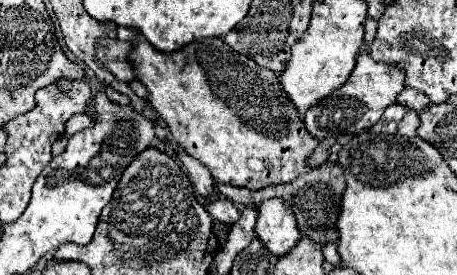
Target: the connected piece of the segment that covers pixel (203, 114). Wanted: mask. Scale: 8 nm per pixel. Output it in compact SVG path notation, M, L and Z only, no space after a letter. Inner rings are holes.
M136 34L136 46L134 46L134 52L130 54L132 62L136 64L136 74L138 74L138 80L148 88L150 96L148 96L148 102L152 108L156 108L158 116L168 124L174 140L186 148L186 152L194 158L198 158L208 170L210 174L214 176L216 182L224 182L224 184L232 184L232 186L238 186L238 188L248 188L248 190L262 190L266 186L274 186L274 184L286 184L286 182L292 182L296 180L296 176L304 174L304 172L310 172L310 166L306 164L308 158L312 156L312 152L316 150L318 146L318 140L312 138L308 134L308 130L304 128L304 120L302 116L296 112L296 108L292 108L292 100L288 100L288 96L284 96L284 90L280 88L280 80L278 80L278 74L270 72L268 68L258 68L258 64L238 52L234 52L222 38L202 38L202 40L196 40L188 46L184 46L182 50L178 52L172 52L172 54L162 54L158 52L148 40L144 40L140 34Z

